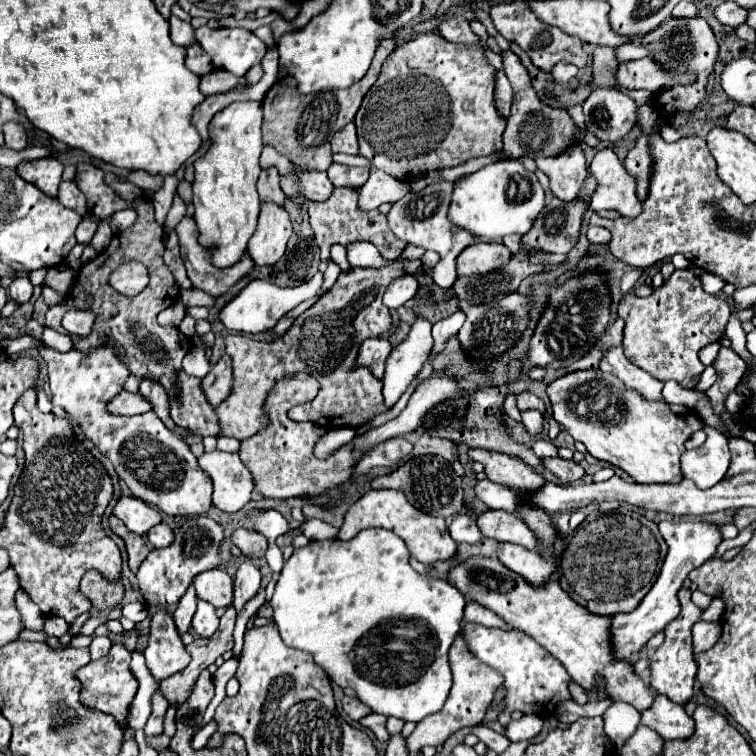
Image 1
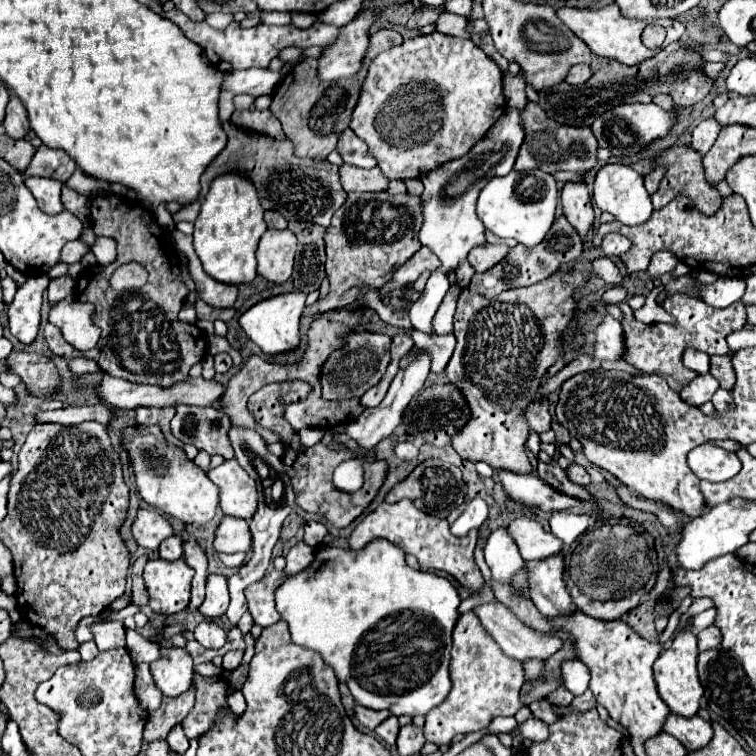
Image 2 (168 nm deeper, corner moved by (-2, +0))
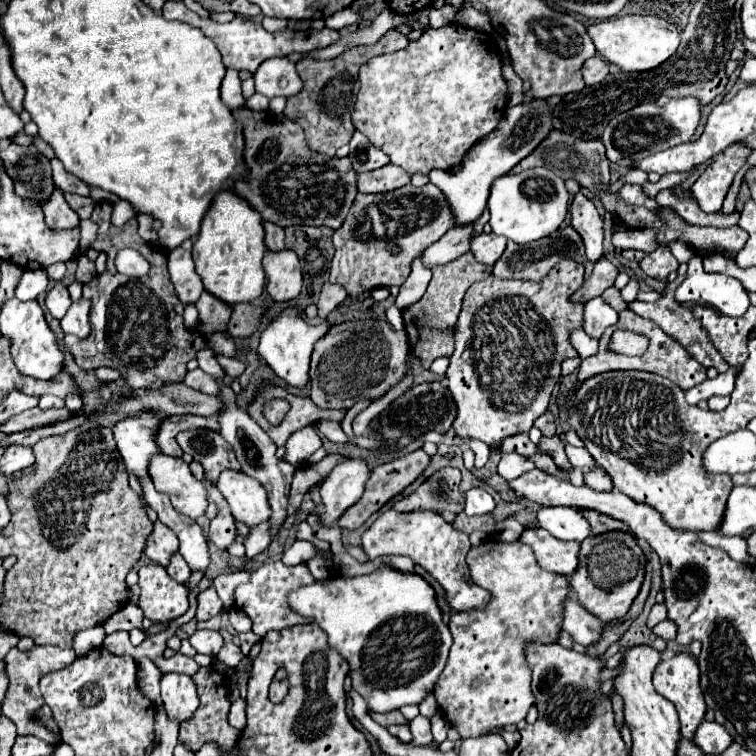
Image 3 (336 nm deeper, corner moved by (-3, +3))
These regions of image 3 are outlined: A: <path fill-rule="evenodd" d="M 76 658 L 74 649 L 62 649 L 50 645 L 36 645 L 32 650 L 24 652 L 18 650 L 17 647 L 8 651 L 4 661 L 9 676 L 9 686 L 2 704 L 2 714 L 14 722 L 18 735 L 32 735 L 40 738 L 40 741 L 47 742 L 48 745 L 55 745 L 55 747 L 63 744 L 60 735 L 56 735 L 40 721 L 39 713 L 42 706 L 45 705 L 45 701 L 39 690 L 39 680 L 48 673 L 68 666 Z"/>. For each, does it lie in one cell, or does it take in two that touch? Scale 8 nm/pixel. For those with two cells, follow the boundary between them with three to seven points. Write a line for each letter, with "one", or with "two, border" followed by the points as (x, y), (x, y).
A: one

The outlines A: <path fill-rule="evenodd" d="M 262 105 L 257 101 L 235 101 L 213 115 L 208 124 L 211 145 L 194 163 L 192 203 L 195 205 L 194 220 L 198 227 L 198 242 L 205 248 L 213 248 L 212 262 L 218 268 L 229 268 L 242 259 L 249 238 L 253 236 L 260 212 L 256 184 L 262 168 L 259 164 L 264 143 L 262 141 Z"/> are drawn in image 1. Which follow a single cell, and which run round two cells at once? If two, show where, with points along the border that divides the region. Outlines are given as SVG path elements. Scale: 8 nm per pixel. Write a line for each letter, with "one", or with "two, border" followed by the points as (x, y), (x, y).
A: one

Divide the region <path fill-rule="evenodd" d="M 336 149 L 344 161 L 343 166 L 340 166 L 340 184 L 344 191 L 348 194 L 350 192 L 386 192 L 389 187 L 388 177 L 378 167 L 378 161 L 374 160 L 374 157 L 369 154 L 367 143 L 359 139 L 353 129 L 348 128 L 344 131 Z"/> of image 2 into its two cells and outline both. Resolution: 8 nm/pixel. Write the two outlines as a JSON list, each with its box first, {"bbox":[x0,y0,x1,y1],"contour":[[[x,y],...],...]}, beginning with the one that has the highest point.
[{"bbox":[336,128,378,169],"contour":[[[351,128],[341,135],[336,149],[343,157],[344,164],[355,165],[362,169],[372,169],[378,166],[378,161],[369,154],[367,143],[359,139]]]},{"bbox":[340,165,389,192],"contour":[[[355,165],[340,166],[340,184],[344,191],[350,192],[386,192],[389,179],[380,167],[362,169]]]}]

